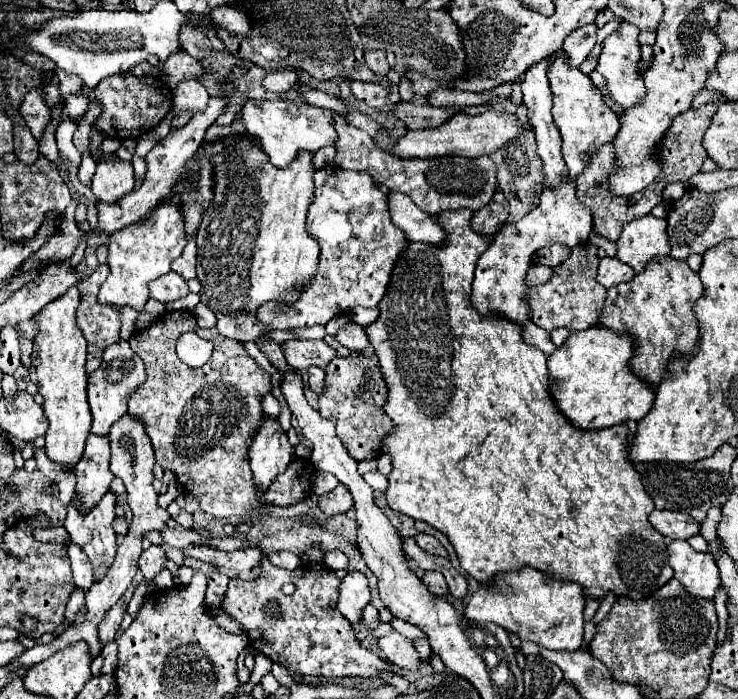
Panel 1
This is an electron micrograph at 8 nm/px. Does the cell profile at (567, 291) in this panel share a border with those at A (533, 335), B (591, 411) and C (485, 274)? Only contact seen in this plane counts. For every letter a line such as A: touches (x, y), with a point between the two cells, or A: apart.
A: touches (539, 326)
B: touches (584, 329)
C: touches (526, 304)

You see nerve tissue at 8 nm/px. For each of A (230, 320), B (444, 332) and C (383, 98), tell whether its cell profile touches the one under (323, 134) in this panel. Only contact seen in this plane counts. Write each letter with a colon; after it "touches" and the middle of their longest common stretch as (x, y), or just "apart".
A: touches (267, 154)
B: apart
C: apart

